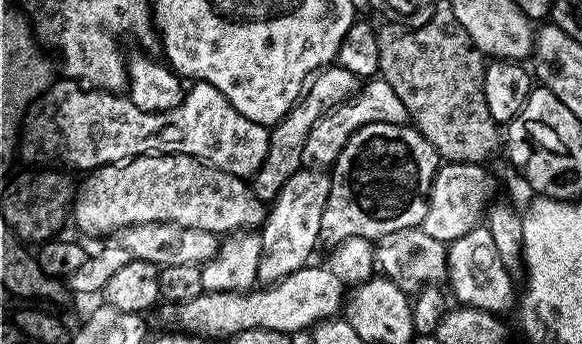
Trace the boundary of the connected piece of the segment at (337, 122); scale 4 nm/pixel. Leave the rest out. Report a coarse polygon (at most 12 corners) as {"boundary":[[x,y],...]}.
{"boundary":[[369,80],[306,135],[304,165],[335,165],[366,123],[408,120],[394,87]]}

